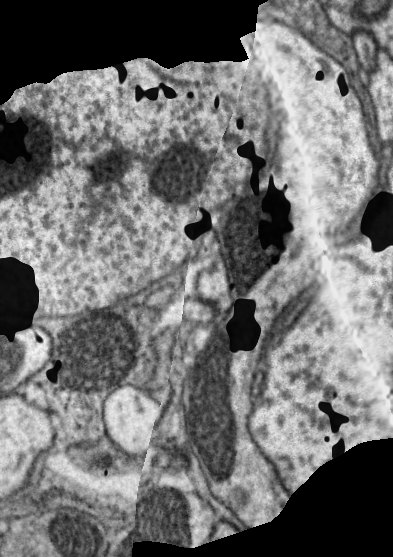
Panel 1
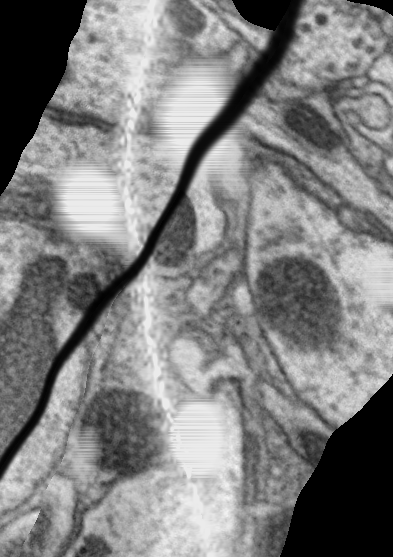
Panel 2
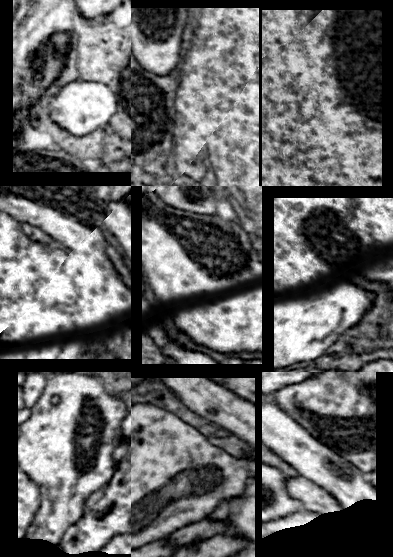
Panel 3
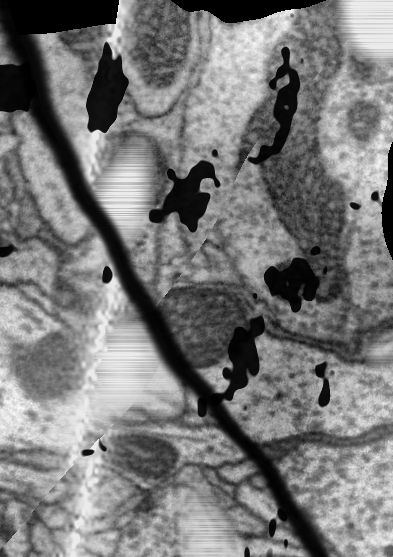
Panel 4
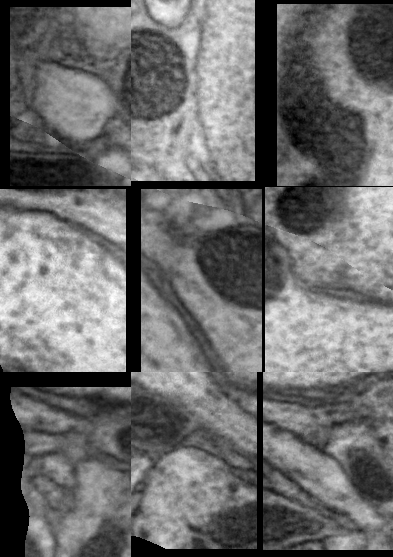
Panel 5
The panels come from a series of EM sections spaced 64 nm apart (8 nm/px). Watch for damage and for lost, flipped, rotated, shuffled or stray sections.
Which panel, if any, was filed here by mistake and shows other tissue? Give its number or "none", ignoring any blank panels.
none

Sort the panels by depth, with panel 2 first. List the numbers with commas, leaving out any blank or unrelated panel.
2, 4, 5, 1, 3

